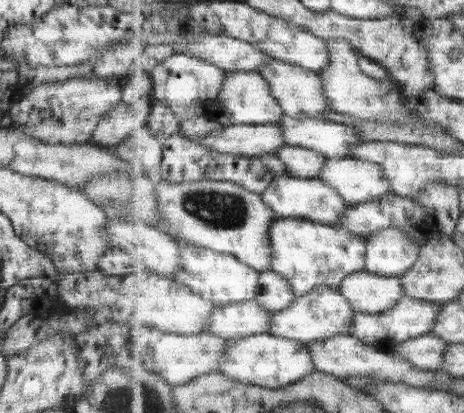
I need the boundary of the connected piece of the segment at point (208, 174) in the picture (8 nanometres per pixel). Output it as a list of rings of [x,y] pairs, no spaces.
[[[184,133],[163,138],[163,141],[165,160],[160,170],[161,179],[172,182],[227,180],[247,186],[250,190],[264,195],[277,177],[275,171],[262,160],[262,157],[227,153],[194,140]]]

